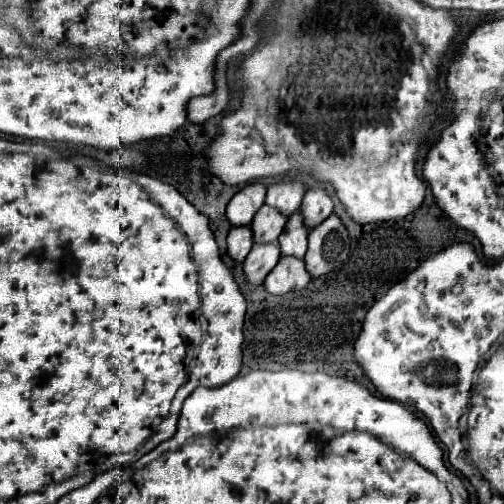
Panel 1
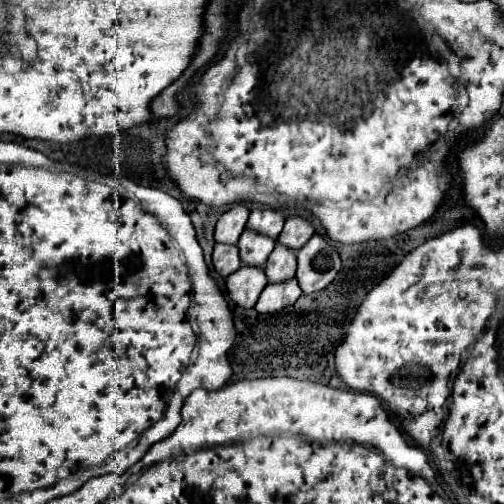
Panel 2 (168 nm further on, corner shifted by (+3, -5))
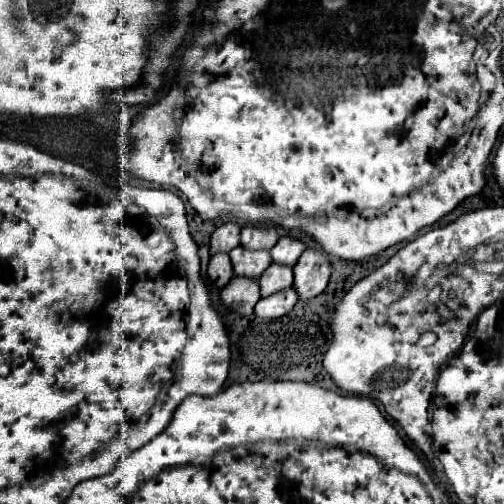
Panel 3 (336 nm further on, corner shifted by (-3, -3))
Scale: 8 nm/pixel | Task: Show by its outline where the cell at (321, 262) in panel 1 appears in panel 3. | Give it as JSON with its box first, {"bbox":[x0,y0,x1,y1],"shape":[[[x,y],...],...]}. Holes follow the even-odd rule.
{"bbox":[294,249,330,299],"shape":[[[306,249],[294,265],[294,283],[300,299],[318,297],[330,279],[330,263],[320,249]]]}

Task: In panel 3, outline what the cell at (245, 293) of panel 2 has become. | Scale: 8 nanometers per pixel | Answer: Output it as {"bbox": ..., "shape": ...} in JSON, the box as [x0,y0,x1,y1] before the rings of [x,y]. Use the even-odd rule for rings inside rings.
{"bbox":[220,277,260,315],"shape":[[[234,277],[222,291],[220,291],[220,301],[224,307],[230,311],[236,311],[240,315],[252,315],[254,305],[260,299],[260,287],[258,281]]]}

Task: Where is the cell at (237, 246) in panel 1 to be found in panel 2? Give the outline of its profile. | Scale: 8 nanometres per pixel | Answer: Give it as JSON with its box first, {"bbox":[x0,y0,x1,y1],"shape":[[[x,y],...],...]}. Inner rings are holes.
{"bbox":[212,243,240,277],"shape":[[[218,243],[214,247],[214,253],[212,253],[212,265],[216,269],[218,275],[222,277],[228,277],[230,273],[238,271],[240,267],[240,259],[238,259],[238,247],[236,245],[226,245],[226,243]]]}

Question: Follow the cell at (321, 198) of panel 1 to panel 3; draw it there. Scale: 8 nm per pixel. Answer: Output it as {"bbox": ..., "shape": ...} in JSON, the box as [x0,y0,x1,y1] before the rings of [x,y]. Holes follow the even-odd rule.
{"bbox":[270,235,304,267],"shape":[[[288,235],[280,237],[278,243],[272,247],[270,251],[270,257],[272,257],[272,263],[278,263],[278,265],[288,265],[288,267],[294,267],[294,263],[298,261],[298,257],[302,255],[304,251],[304,243],[298,241],[298,239],[292,239]]]}

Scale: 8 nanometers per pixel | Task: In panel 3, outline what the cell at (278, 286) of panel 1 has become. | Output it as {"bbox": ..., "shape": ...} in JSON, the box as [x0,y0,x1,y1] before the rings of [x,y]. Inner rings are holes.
{"bbox":[254,287,298,319],"shape":[[[290,287],[286,291],[280,291],[280,293],[274,293],[272,297],[264,297],[256,303],[254,307],[254,313],[262,319],[278,319],[286,313],[292,311],[292,307],[296,305],[298,301],[298,295],[296,291]]]}

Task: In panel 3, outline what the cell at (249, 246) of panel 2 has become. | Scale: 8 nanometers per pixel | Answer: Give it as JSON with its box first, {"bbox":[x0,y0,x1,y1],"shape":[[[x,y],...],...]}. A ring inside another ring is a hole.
{"bbox":[228,247,270,279],"shape":[[[236,247],[228,253],[228,257],[232,261],[232,269],[236,277],[258,279],[270,265],[268,251],[244,251],[242,247]]]}

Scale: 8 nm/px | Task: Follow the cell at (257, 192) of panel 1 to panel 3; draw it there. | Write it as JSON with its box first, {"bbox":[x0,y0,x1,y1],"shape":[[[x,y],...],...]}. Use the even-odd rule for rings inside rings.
{"bbox":[210,223,240,255],"shape":[[[226,223],[212,233],[210,255],[230,253],[238,245],[240,245],[240,227],[236,223]]]}

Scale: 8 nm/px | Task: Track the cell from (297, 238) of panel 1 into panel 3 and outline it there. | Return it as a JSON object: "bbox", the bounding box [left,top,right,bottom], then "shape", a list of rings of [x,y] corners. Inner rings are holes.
{"bbox":[258,263,294,297],"shape":[[[272,263],[262,273],[262,277],[258,281],[260,295],[262,297],[270,297],[272,293],[278,293],[278,291],[284,291],[284,289],[292,287],[292,279],[294,279],[294,275],[292,275],[290,267],[286,267],[286,265],[274,265]]]}

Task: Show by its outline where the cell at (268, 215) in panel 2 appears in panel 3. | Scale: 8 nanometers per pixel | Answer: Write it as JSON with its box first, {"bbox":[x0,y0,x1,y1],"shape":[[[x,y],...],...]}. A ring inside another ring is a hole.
{"bbox":[240,225,278,251],"shape":[[[246,225],[242,227],[240,247],[248,251],[272,249],[278,241],[278,231],[274,225]]]}

